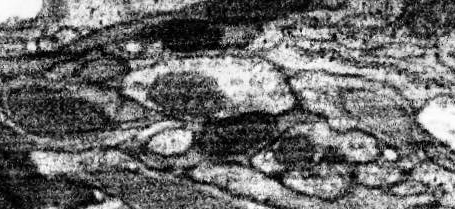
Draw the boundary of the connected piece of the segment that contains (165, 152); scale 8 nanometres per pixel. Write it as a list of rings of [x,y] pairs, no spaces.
[[[186,128],[176,130],[164,130],[160,134],[154,134],[146,144],[142,146],[144,152],[152,152],[158,156],[178,156],[184,154],[194,142],[194,132]]]

